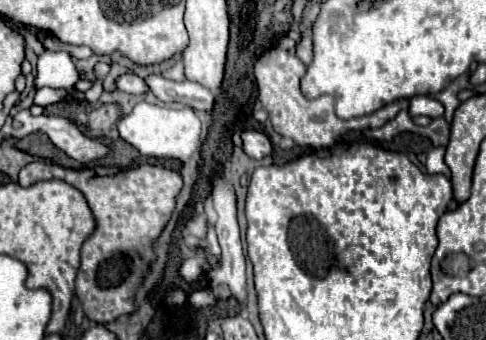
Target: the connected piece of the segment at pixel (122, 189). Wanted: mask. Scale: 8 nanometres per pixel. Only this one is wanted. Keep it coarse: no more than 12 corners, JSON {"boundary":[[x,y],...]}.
{"boundary":[[32,162],[96,220],[76,296],[108,324],[132,314],[182,190],[176,170]]}

